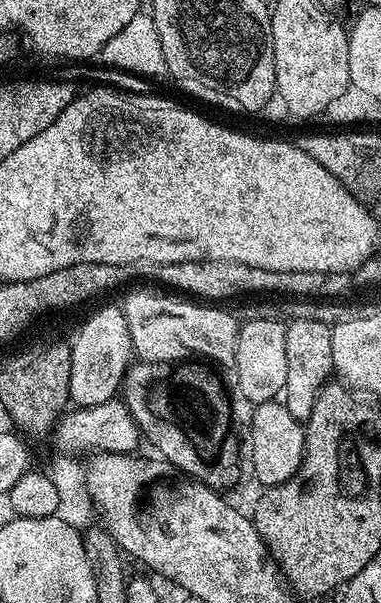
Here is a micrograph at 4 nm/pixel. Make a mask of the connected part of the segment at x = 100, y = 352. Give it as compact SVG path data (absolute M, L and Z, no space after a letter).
M117 304L98 309L78 329L69 342L71 349L70 398L75 406L99 405L119 396L126 370L135 356L132 339L128 335L128 319L124 319Z

